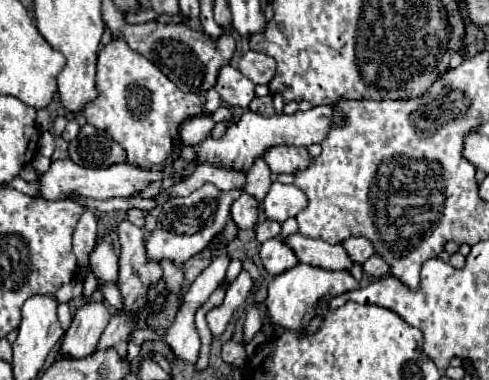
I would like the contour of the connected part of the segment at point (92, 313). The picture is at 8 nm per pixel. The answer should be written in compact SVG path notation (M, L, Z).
M88 302L80 308L62 338L58 356L86 358L96 350L102 330L108 326L110 314L102 302Z

